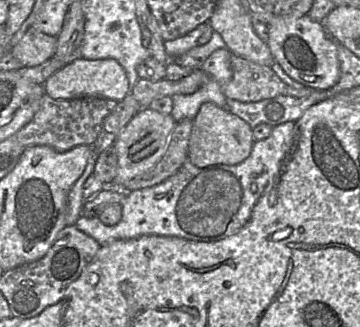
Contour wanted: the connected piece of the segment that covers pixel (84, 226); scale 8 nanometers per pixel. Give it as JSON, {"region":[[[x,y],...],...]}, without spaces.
{"region":[[[288,121],[273,126],[266,138],[254,141],[250,155],[236,165],[215,164],[199,168],[187,159],[179,170],[163,182],[147,188],[127,192],[122,205],[122,218],[116,225],[103,224],[98,217],[80,216],[75,226],[81,232],[95,239],[100,246],[118,240],[136,239],[142,236],[170,236],[194,241],[217,241],[226,238],[243,228],[250,220],[253,209],[268,182],[278,172],[288,153],[295,134],[295,122]]]}

